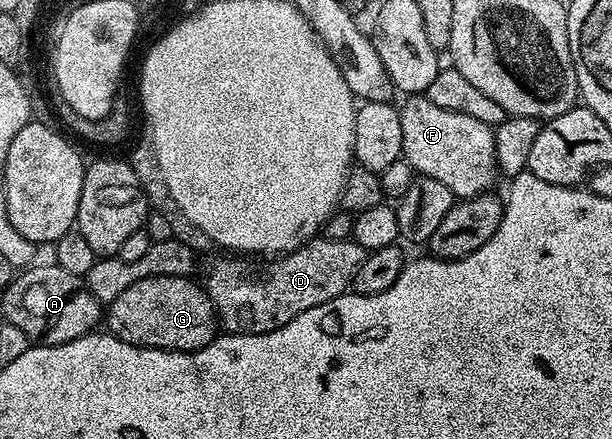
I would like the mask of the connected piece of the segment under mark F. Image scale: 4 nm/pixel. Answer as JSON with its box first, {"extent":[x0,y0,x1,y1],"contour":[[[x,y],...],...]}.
{"extent":[399,95,499,199],"contour":[[[409,95],[402,101],[405,102],[399,105],[403,127],[401,157],[411,166],[414,174],[439,179],[439,183],[443,183],[443,187],[447,187],[457,199],[474,197],[494,188],[493,180],[499,177],[499,170],[493,142],[495,133],[490,126],[479,123],[479,119],[471,119],[471,115],[459,115],[459,111],[443,111],[443,107],[435,107],[435,103],[424,95]]]}

